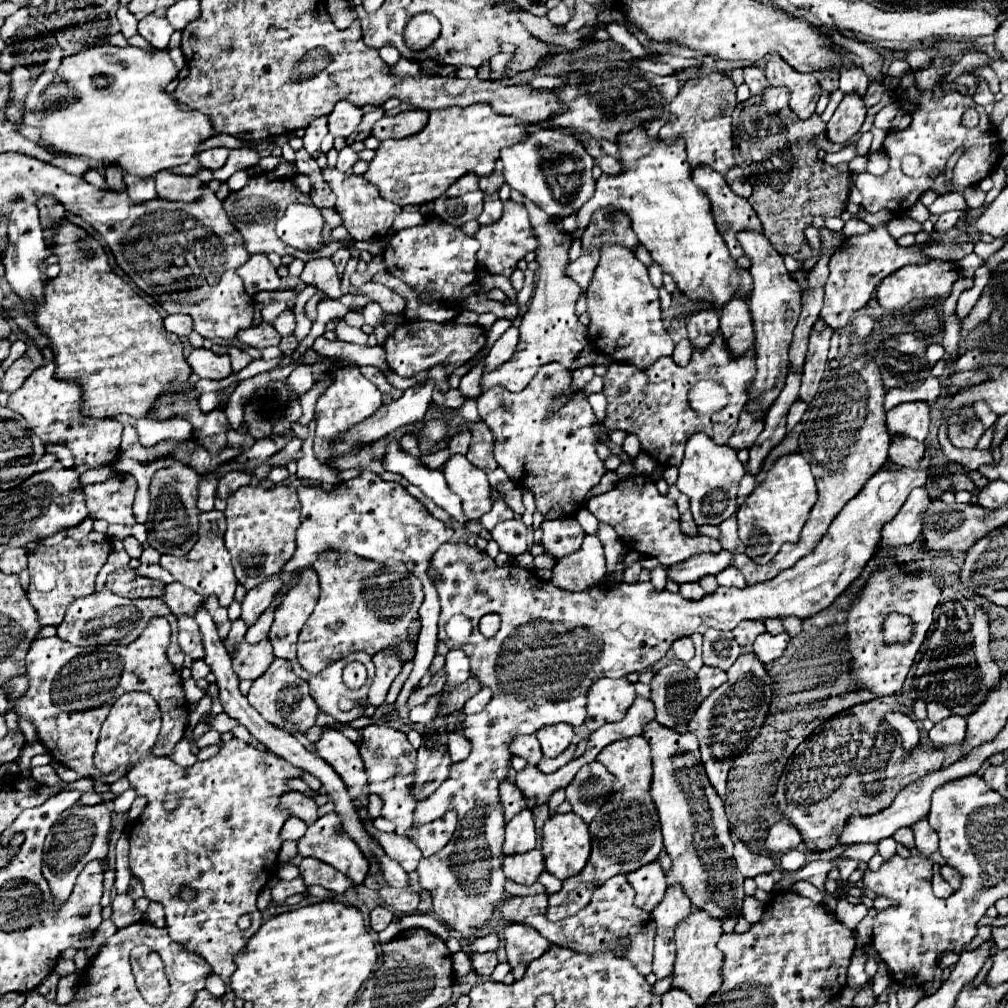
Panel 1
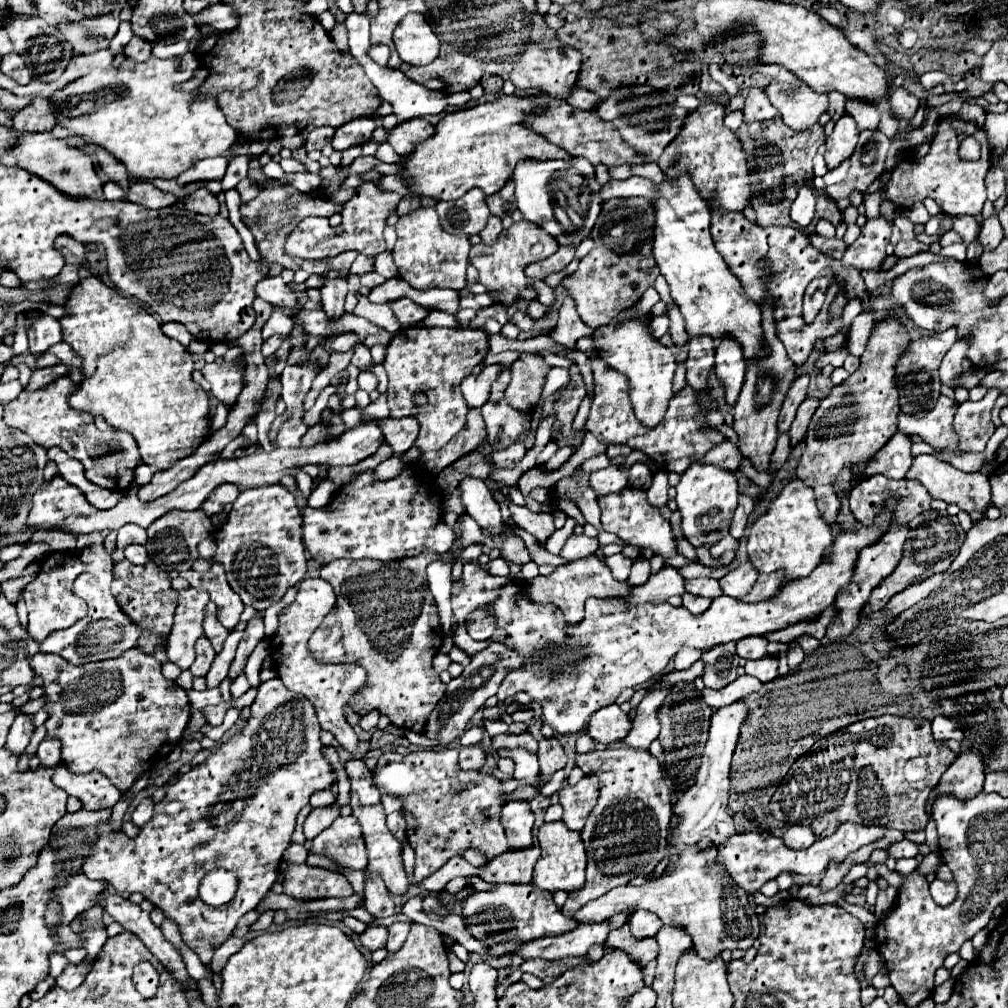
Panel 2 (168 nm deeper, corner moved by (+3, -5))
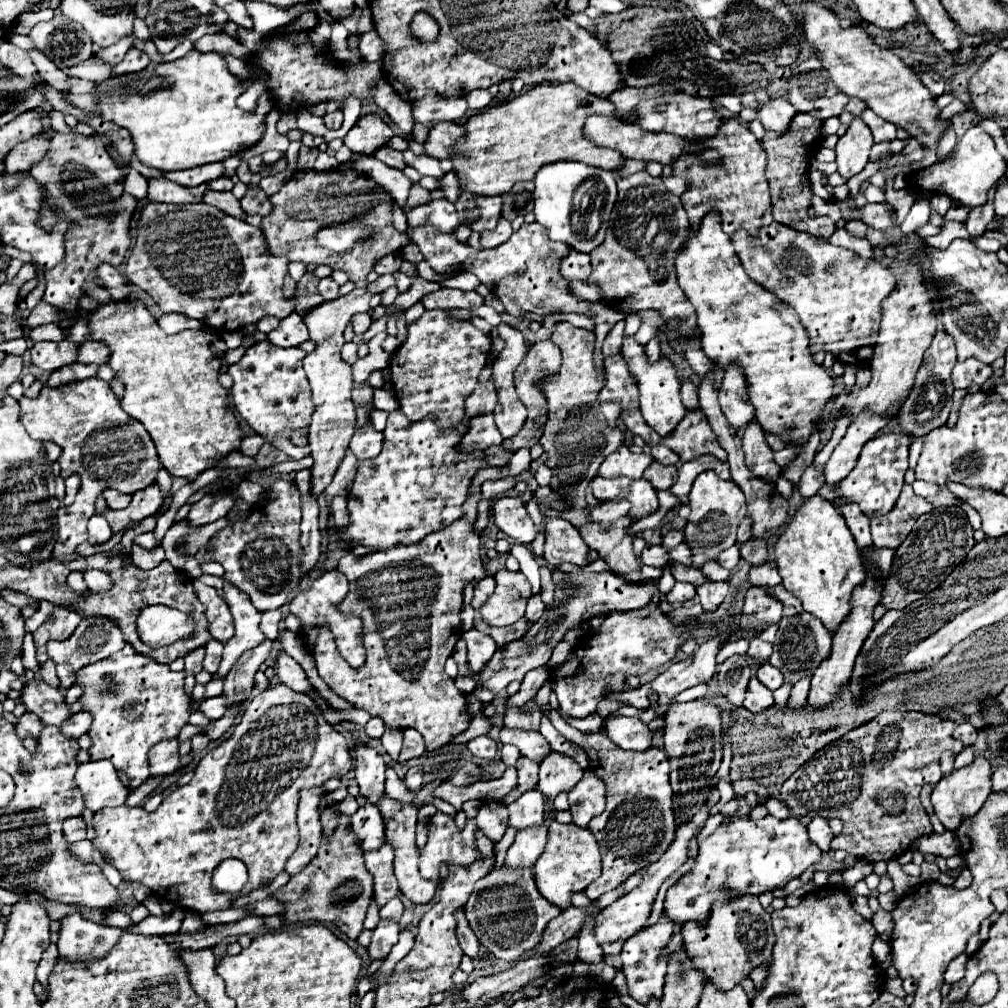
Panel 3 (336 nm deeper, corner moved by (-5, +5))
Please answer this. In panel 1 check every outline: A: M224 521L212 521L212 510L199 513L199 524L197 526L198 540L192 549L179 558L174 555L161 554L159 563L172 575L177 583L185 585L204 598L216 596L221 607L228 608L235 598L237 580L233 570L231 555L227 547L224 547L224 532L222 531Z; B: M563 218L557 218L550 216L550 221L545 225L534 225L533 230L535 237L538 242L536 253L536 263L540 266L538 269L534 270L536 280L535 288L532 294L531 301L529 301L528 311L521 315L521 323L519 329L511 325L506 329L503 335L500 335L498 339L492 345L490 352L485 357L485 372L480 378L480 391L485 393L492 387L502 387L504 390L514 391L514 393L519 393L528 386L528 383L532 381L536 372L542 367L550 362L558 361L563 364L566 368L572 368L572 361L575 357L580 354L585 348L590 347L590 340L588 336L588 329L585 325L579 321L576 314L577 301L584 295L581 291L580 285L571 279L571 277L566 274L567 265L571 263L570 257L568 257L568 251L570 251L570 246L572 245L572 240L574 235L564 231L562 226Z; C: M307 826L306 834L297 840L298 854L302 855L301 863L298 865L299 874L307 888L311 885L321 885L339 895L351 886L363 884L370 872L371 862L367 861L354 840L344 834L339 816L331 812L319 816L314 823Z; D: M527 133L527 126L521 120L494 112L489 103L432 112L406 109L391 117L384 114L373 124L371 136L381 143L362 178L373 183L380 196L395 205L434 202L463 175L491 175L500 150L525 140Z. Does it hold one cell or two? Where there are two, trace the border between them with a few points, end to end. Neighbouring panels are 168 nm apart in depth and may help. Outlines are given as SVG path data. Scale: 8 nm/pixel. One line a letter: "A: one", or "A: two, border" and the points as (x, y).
A: one
B: two, border (519, 329), (517, 344), (511, 356), (495, 369), (485, 372)
C: two, border (302, 858), (304, 856), (312, 856), (327, 862), (343, 872), (353, 885)
D: two, border (429, 112), (425, 124), (414, 134), (408, 134), (402, 138), (385, 138), (380, 141)

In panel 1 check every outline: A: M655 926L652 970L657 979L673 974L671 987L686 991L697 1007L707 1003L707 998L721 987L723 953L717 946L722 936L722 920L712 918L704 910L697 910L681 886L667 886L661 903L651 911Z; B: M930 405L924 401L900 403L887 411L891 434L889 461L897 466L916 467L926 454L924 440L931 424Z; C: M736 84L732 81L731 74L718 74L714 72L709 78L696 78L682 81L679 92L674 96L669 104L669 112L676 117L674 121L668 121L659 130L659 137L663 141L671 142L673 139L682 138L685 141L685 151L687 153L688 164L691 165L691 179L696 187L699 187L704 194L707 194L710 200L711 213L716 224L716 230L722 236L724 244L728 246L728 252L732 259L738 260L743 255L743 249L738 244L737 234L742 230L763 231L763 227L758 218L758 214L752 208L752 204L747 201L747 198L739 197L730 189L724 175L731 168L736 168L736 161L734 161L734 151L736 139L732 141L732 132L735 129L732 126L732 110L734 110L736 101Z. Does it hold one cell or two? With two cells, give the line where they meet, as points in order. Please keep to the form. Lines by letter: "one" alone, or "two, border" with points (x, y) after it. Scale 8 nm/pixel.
A: two, border (693, 906), (686, 916), (674, 927), (673, 941), (676, 951), (672, 967), (673, 973)
B: two, border (891, 435), (904, 434), (923, 442)
C: two, border (691, 168), (697, 165), (708, 165), (723, 176)

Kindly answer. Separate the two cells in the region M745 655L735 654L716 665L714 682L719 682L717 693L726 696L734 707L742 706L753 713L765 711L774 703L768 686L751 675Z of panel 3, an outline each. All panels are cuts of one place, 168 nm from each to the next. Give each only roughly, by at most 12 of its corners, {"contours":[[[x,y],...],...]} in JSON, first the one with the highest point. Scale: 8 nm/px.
{"contours":[[[745,655],[716,665],[716,692],[742,706],[751,674]],[[752,676],[746,686],[743,707],[753,713],[773,705],[768,686]]]}

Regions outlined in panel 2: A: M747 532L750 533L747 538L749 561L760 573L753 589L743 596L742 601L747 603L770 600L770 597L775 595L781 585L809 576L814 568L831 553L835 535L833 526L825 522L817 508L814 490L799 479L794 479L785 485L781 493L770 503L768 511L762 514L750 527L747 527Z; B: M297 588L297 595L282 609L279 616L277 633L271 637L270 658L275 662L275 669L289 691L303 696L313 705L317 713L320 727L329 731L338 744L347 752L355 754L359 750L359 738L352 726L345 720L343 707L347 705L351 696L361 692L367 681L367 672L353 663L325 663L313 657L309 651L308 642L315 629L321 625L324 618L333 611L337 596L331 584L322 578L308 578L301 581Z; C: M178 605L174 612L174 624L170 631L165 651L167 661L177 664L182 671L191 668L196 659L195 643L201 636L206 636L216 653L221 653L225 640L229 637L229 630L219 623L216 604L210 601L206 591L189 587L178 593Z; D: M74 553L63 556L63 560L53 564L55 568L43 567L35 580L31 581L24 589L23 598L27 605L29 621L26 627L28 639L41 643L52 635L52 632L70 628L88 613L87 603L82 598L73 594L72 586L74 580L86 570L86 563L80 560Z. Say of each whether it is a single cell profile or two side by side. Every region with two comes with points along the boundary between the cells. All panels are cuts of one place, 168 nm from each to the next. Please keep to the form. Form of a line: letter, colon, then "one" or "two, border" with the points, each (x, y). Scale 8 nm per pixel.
A: two, border (760, 573), (778, 570), (782, 574), (781, 581), (783, 583)
B: one
C: two, border (210, 601), (204, 608), (202, 619), (204, 635)
D: one

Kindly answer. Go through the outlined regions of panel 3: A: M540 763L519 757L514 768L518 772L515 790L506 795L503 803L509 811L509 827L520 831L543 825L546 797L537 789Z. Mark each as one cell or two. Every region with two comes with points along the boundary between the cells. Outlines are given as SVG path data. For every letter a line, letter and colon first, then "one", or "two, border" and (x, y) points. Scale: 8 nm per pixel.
A: two, border (535, 787), (527, 789), (507, 805)

